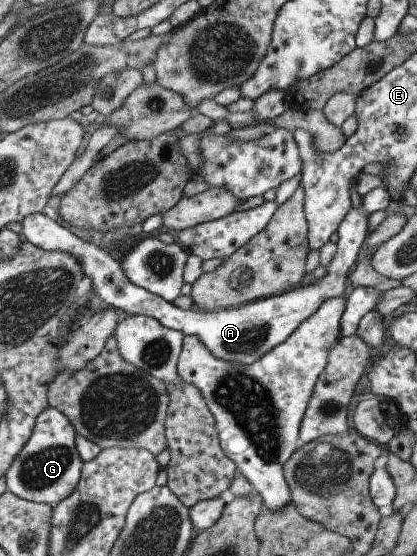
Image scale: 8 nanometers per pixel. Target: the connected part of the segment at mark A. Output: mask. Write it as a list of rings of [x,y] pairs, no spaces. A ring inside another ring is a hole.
[[[375,188],[363,196],[361,207],[353,209],[343,218],[334,237],[337,244],[337,253],[327,266],[327,272],[323,279],[302,283],[297,289],[251,301],[239,307],[231,309],[214,309],[205,311],[193,307],[190,310],[181,310],[175,304],[166,302],[163,298],[137,287],[129,281],[125,275],[119,258],[114,254],[101,250],[95,244],[83,242],[61,226],[58,221],[51,220],[42,213],[28,215],[21,220],[19,230],[28,242],[45,251],[61,250],[72,253],[84,267],[85,276],[92,281],[99,301],[105,306],[113,306],[122,309],[130,315],[144,315],[157,320],[164,328],[181,332],[183,335],[195,336],[205,347],[219,359],[243,365],[251,365],[259,360],[271,348],[282,344],[297,328],[308,320],[321,304],[329,298],[346,296],[349,291],[348,270],[356,263],[358,252],[367,236],[368,217],[372,212],[384,210],[389,204],[390,195],[385,188]]]

